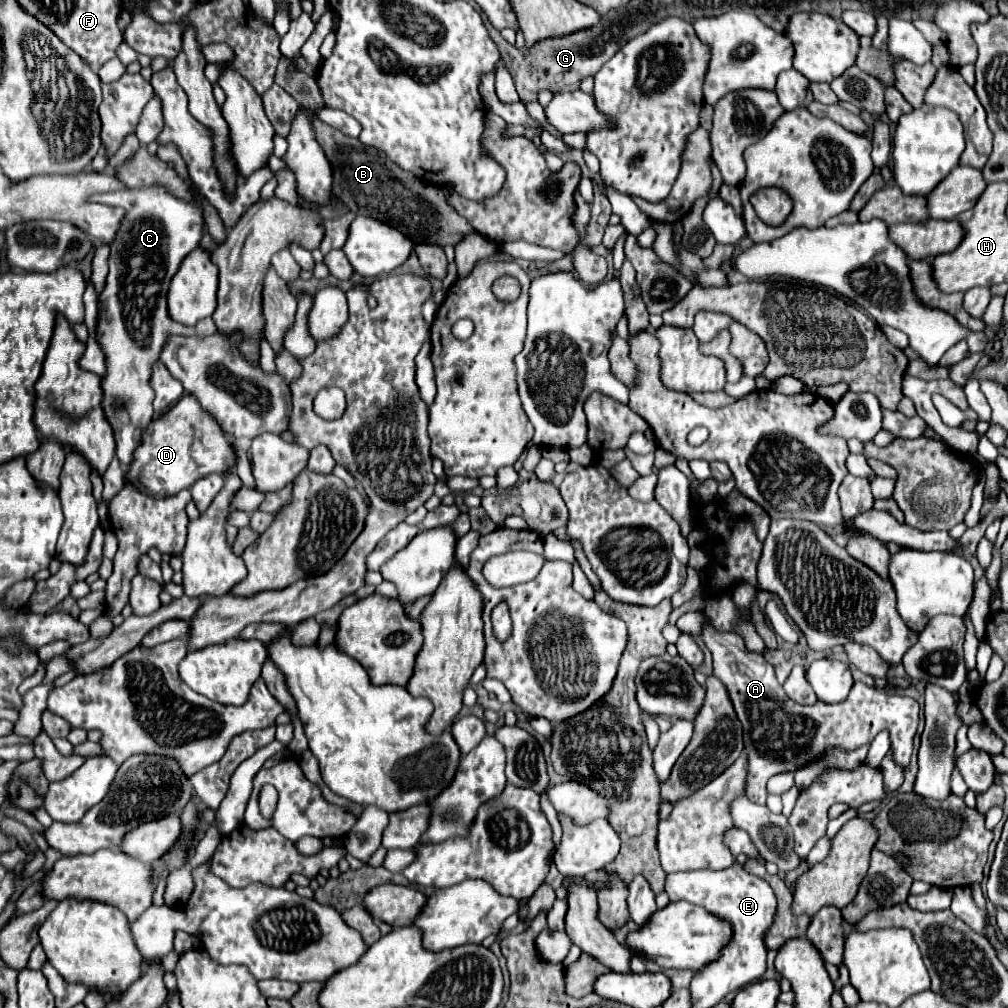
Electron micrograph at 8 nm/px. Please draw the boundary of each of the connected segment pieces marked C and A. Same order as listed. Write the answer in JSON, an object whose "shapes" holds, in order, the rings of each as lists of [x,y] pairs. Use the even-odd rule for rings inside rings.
{"shapes":[[[[147,186],[147,188],[125,188],[117,192],[105,192],[105,194],[93,194],[89,198],[93,202],[101,202],[107,206],[121,206],[125,210],[125,218],[121,220],[121,228],[117,230],[117,238],[111,242],[111,256],[109,256],[109,274],[105,280],[105,288],[99,294],[99,306],[97,306],[97,330],[95,338],[105,354],[107,374],[101,380],[103,390],[103,412],[113,428],[115,442],[117,442],[117,458],[127,468],[135,448],[139,446],[141,434],[145,432],[147,424],[153,420],[153,388],[149,386],[149,374],[153,362],[159,360],[159,354],[167,342],[169,336],[195,336],[205,338],[217,332],[211,318],[205,318],[197,322],[197,326],[181,326],[169,318],[167,310],[167,292],[171,278],[181,266],[181,260],[199,246],[203,232],[205,232],[205,218],[203,210],[193,204],[177,198],[173,192],[169,192],[165,186]]],[[[709,622],[703,628],[703,642],[713,654],[713,674],[725,684],[737,718],[743,726],[745,756],[747,756],[747,798],[757,804],[765,804],[765,784],[771,776],[783,772],[797,772],[801,766],[813,762],[817,754],[825,754],[829,748],[857,750],[871,744],[881,730],[889,730],[891,754],[897,766],[909,768],[913,738],[919,726],[919,704],[911,696],[891,694],[881,688],[871,688],[863,682],[855,682],[845,702],[813,706],[801,706],[787,698],[781,684],[775,678],[773,666],[757,652],[749,652],[745,642],[737,634],[715,630]]]]}

